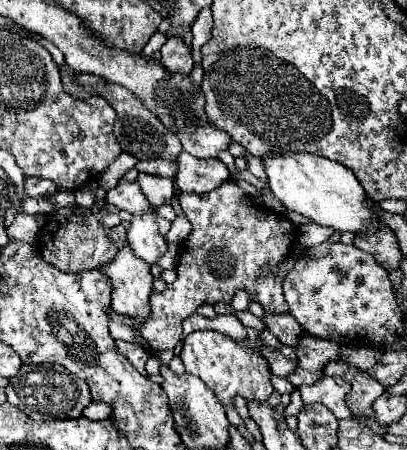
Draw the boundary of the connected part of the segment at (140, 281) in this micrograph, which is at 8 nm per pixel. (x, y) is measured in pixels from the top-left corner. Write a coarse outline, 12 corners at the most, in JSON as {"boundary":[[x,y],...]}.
{"boundary":[[128,244],[100,268],[114,286],[112,308],[150,314],[150,266]]}

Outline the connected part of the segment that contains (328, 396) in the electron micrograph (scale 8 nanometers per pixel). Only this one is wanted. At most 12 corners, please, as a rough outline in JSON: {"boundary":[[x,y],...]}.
{"boundary":[[322,376],[302,386],[304,404],[320,402],[338,420],[346,408],[350,384],[342,376]]}

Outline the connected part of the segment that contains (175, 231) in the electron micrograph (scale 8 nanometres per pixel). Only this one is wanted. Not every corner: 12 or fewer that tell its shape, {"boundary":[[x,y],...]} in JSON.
{"boundary":[[186,214],[174,218],[168,242],[182,246],[192,232],[192,224]]}

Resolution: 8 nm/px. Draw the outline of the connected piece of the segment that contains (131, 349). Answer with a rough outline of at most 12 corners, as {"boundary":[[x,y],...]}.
{"boundary":[[116,340],[118,354],[132,366],[146,374],[144,364],[148,354],[134,342]]}

